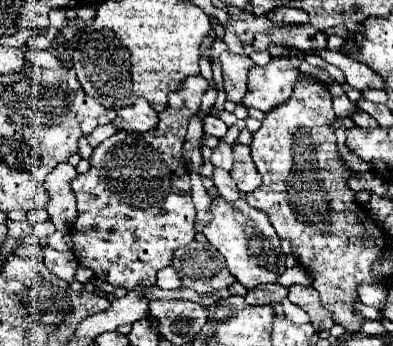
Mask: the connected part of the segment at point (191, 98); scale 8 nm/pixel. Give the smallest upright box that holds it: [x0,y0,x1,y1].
[70,76,208,288]

